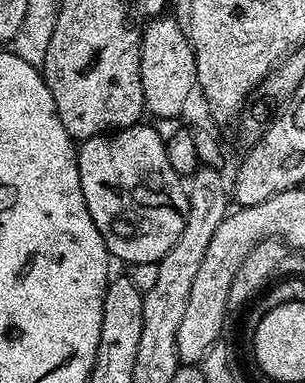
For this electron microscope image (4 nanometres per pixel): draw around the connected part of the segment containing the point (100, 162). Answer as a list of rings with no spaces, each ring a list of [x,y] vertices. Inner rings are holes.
[[[146,124],[129,125],[127,129],[119,129],[107,132],[105,135],[85,138],[76,149],[78,170],[80,171],[80,187],[84,191],[84,203],[88,203],[88,215],[92,215],[92,223],[96,223],[96,231],[100,231],[111,258],[118,260],[119,257],[122,261],[128,261],[127,263],[131,266],[159,262],[164,255],[168,255],[168,251],[172,251],[172,247],[176,247],[176,239],[180,239],[180,235],[184,231],[186,213],[190,209],[188,207],[187,186],[184,184],[183,178],[179,177],[176,171],[172,171],[172,163],[168,163],[168,151],[163,134],[158,134],[152,126]]]

